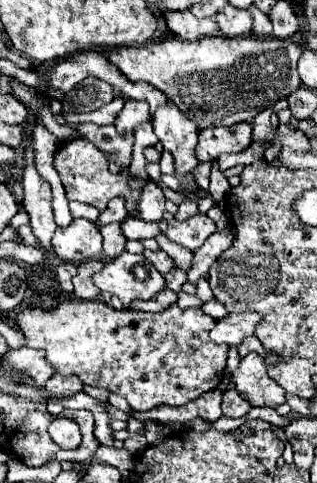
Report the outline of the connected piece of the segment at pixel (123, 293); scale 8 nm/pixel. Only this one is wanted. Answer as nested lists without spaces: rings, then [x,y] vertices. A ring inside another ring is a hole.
[[[121,253],[117,259],[105,263],[101,273],[93,275],[93,283],[101,291],[109,291],[111,295],[117,295],[123,305],[127,307],[133,299],[153,299],[165,289],[165,277],[143,259],[143,255],[133,253]],[[137,265],[145,265],[147,279],[137,279]]]

